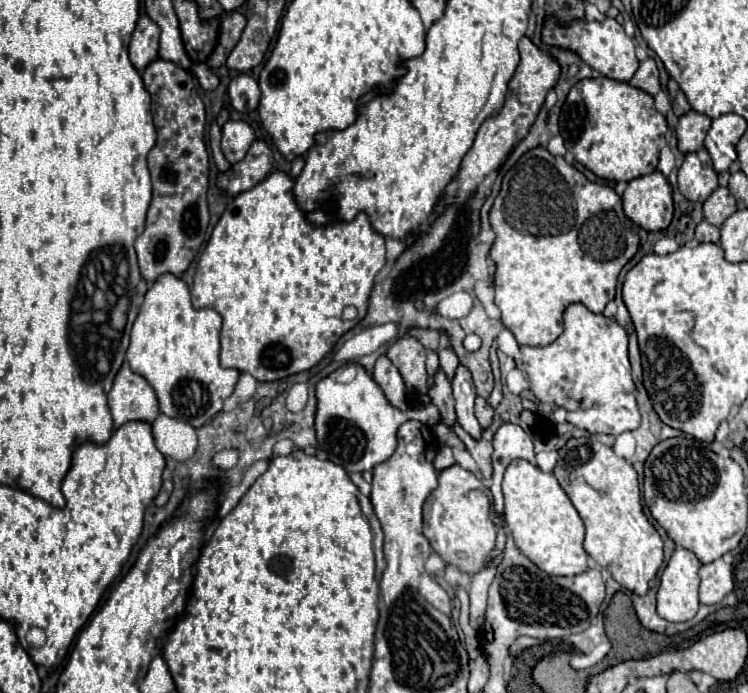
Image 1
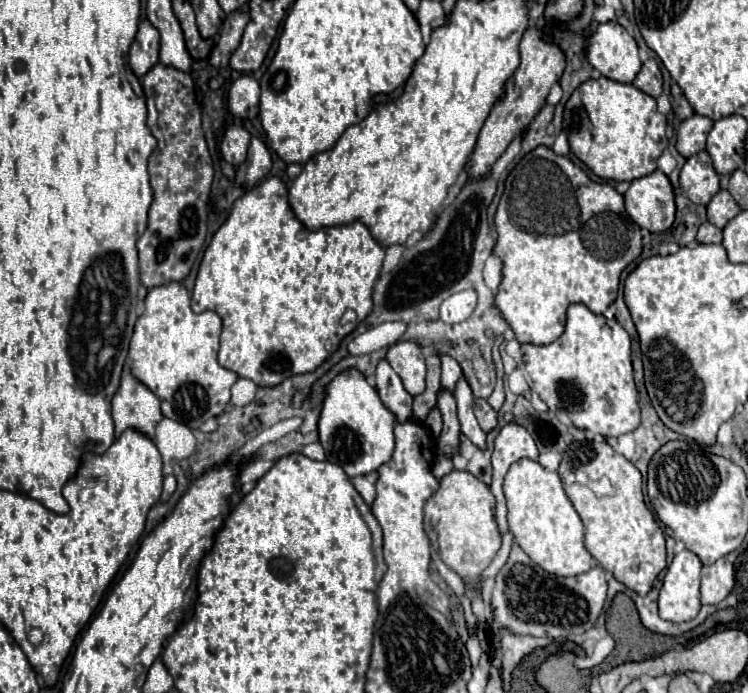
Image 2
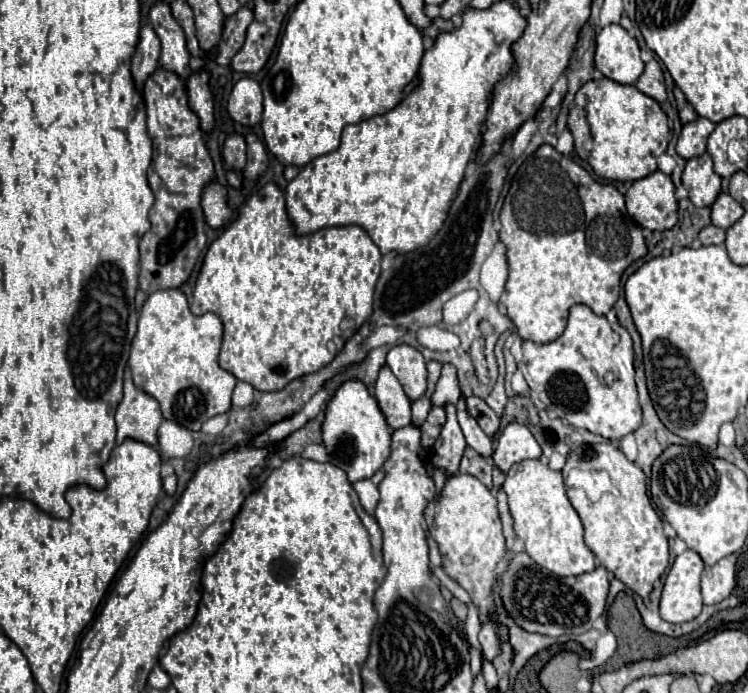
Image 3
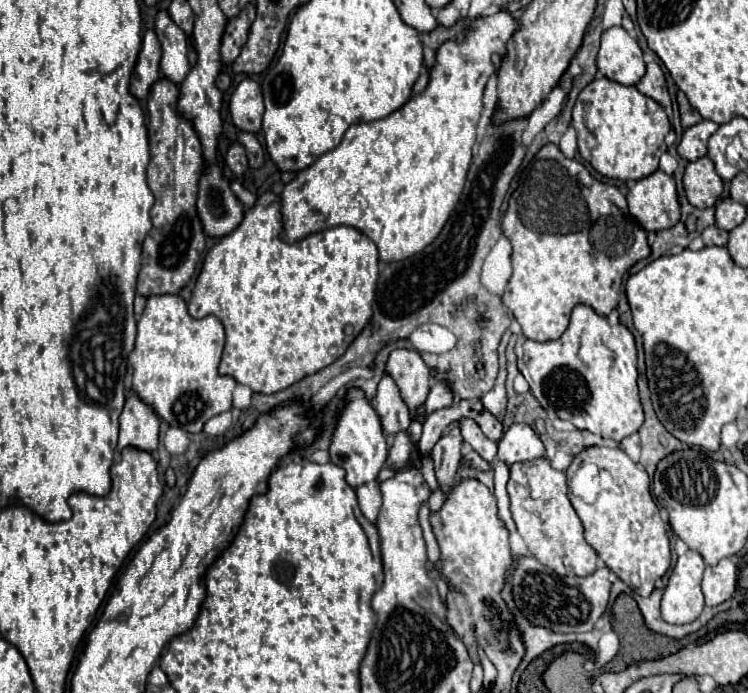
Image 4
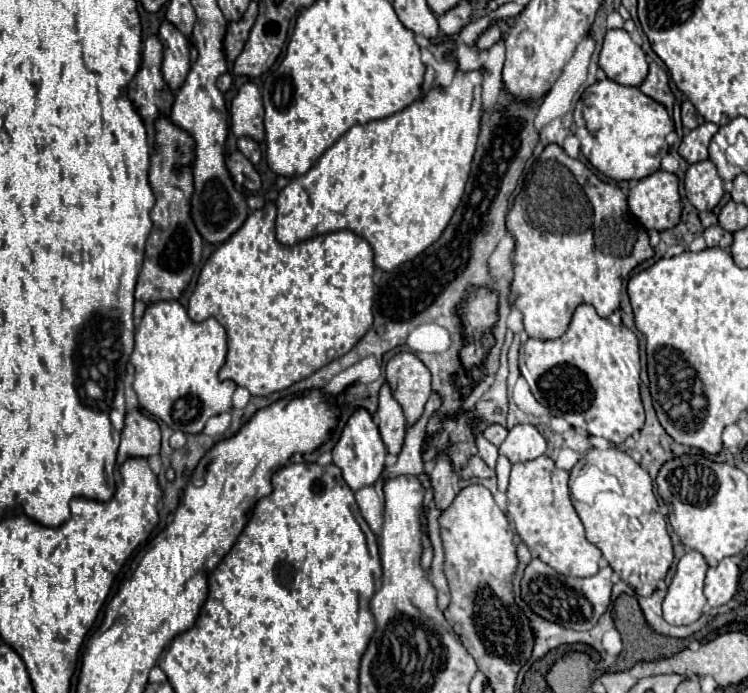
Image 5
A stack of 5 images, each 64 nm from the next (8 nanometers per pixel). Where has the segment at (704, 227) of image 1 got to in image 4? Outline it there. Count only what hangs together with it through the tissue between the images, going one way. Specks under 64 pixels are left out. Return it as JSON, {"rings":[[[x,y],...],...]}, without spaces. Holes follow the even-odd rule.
{"rings":[[[708,226],[704,232],[702,232],[702,240],[706,246],[726,246],[728,242],[728,232],[718,228],[718,226]]]}

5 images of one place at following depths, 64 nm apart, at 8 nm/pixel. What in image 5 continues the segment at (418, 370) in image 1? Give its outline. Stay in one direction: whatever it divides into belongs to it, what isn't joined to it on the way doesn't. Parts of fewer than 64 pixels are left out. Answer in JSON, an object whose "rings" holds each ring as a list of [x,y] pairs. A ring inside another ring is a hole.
{"rings":[[[400,352],[386,364],[386,380],[404,410],[406,426],[414,426],[432,394],[430,370],[412,352]]]}

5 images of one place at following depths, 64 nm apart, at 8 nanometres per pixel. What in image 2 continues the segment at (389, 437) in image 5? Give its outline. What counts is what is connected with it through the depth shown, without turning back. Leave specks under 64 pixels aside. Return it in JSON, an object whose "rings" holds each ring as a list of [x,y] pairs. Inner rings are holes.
{"rings":[[[386,360],[378,364],[374,382],[376,382],[376,390],[382,404],[396,416],[396,422],[398,424],[408,422],[412,418],[412,396],[404,390],[402,380],[398,378],[398,374],[390,368]]]}

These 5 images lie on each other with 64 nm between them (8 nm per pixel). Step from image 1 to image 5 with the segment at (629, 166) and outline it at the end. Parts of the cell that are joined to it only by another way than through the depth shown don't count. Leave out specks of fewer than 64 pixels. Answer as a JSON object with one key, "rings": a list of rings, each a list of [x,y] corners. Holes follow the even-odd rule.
{"rings":[[[608,78],[596,82],[590,88],[586,88],[582,94],[582,116],[588,132],[576,132],[582,144],[580,150],[598,172],[602,172],[612,180],[642,180],[652,172],[656,172],[660,168],[662,156],[668,154],[666,134],[674,130],[674,122],[662,104],[658,104],[650,96],[644,96],[644,92],[640,92],[638,88],[622,86]]]}

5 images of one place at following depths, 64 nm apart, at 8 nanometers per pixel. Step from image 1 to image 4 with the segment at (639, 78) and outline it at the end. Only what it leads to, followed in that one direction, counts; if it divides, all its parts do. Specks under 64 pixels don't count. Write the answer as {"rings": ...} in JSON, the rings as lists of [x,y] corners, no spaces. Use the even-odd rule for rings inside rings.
{"rings":[[[650,62],[650,64],[648,64],[648,70],[646,70],[644,78],[636,84],[636,88],[638,88],[644,96],[648,96],[648,98],[656,100],[658,104],[662,104],[664,108],[670,108],[670,106],[672,106],[672,100],[670,100],[668,88],[666,88],[664,72],[662,72],[662,68],[660,68],[656,62]]]}

